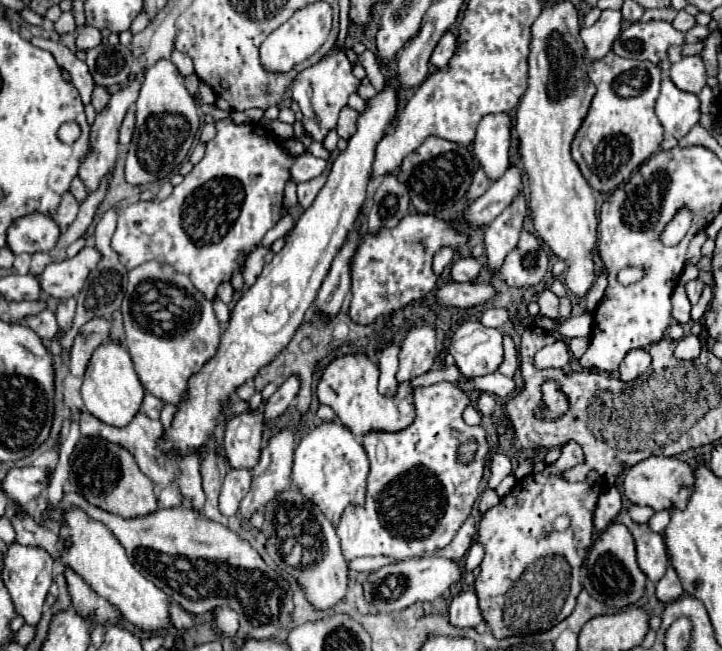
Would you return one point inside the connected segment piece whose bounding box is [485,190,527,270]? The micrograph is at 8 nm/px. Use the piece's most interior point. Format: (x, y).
(501, 237)

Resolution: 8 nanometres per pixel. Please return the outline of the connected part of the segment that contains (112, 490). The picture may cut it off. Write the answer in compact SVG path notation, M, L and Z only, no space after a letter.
M83 436L73 454L71 454L71 474L69 474L69 482L75 484L75 490L93 506L101 508L101 510L107 510L111 514L117 514L117 516L123 516L123 518L135 518L135 516L145 516L145 514L151 514L157 510L157 498L155 498L155 492L153 492L153 482L141 474L135 458L131 452L127 452L123 446L117 446L117 444L111 444L103 438L87 438Z

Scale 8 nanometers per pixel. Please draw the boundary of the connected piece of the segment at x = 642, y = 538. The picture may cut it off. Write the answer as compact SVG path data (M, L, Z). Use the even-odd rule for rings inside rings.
M623 514L623 524L631 530L635 538L639 568L651 582L659 582L669 566L663 536L651 532L647 524L635 524L627 514Z

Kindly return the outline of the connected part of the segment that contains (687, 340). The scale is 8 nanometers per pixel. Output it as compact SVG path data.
M685 336L677 342L677 348L675 348L675 356L677 358L683 358L683 360L691 360L691 358L697 358L701 352L701 342L697 336Z

